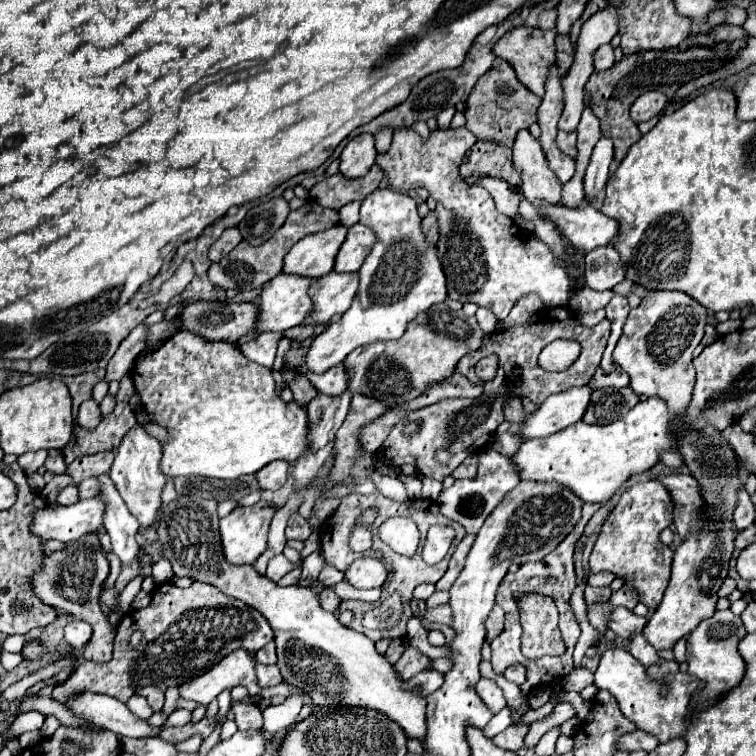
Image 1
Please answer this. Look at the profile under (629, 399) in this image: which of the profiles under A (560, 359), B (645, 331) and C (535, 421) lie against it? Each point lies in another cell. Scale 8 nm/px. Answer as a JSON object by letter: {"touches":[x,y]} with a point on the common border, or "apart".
{"A":"apart","B":{"touches":[632,390]},"C":{"touches":[588,404]}}

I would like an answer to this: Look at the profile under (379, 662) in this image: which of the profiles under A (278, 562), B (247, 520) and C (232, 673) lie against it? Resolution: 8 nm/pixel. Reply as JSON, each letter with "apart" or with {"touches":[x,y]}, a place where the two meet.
{"A":{"touches":[271,579]},"B":{"touches":[224,550]},"C":{"touches":[288,683]}}

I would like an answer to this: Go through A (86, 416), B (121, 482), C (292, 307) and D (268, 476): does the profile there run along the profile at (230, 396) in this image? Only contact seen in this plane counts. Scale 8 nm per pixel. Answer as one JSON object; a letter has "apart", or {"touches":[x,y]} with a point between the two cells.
{"A":"apart","B":{"touches":[160,461]},"C":"apart","D":{"touches":[273,461]}}

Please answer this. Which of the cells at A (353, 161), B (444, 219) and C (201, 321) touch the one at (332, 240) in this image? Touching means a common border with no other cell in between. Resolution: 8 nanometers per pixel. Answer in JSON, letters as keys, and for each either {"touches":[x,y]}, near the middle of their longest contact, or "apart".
{"A":"apart","B":"apart","C":"apart"}

